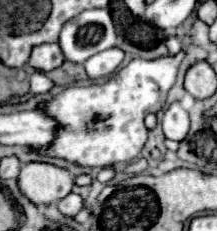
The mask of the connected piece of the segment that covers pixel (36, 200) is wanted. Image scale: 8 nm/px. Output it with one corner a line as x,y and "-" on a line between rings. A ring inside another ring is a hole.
29,162
21,168
19,190
35,206
55,204
73,188
73,176
59,166
45,162

